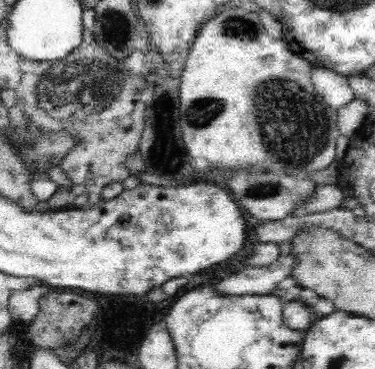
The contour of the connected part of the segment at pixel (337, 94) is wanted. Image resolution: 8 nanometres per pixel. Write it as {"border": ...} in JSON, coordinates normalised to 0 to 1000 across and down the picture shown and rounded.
{"border":[[[832,179],[827,195],[840,252],[856,257],[885,298],[896,301],[947,263],[931,233],[931,211],[848,179]]]}

